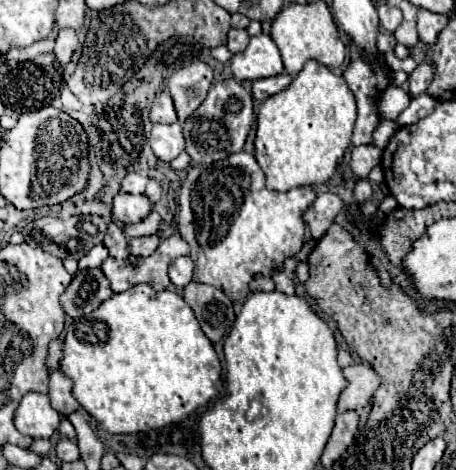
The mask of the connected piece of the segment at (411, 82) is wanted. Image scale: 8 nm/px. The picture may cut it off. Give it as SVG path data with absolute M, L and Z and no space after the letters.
M420 62L416 66L416 70L408 78L408 90L410 90L410 94L418 96L418 94L426 92L426 88L432 82L432 76L434 76L434 66L428 64L428 62Z

